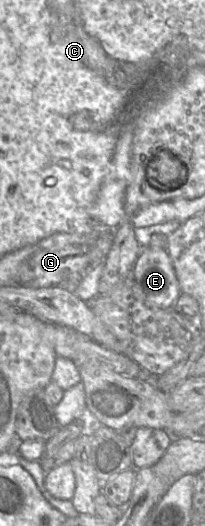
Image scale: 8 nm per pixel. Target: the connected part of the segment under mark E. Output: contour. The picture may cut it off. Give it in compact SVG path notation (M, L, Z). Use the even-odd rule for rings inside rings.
M162 247L141 248L133 280L135 296L151 307L170 310L181 294L173 262Z

